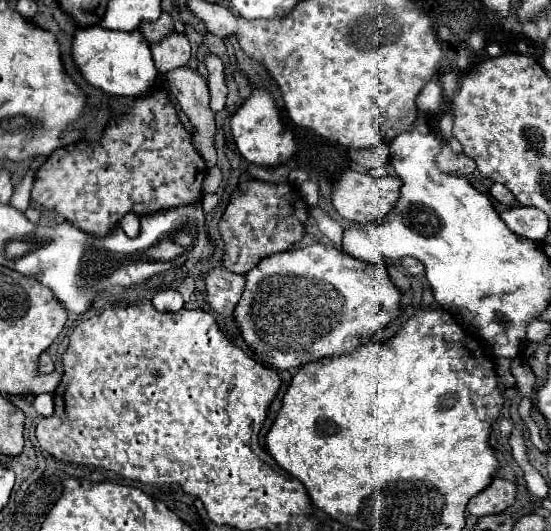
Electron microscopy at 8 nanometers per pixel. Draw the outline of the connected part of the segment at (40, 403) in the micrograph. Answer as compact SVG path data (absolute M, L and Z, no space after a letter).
M37 394L33 400L33 408L43 418L53 416L53 394Z

